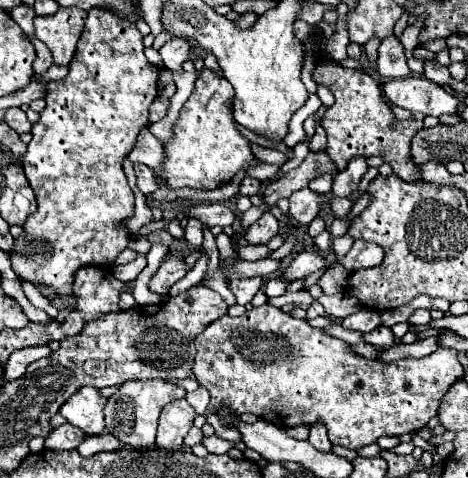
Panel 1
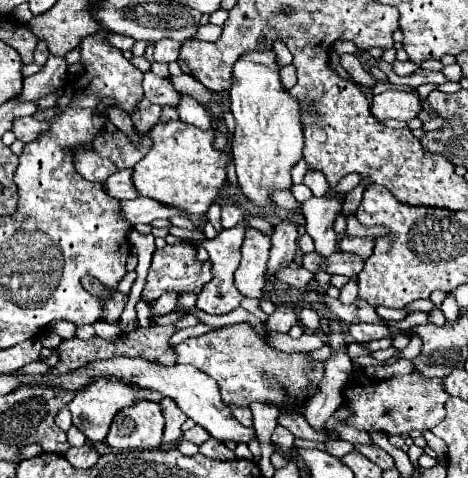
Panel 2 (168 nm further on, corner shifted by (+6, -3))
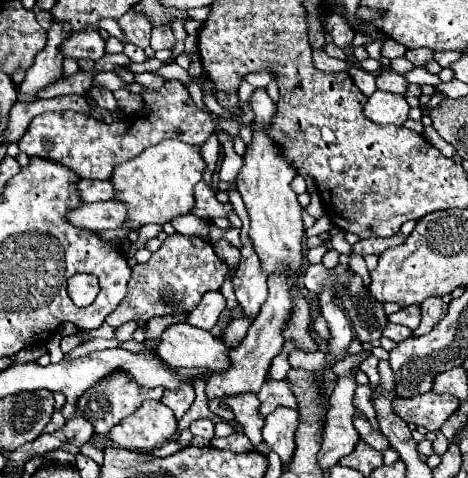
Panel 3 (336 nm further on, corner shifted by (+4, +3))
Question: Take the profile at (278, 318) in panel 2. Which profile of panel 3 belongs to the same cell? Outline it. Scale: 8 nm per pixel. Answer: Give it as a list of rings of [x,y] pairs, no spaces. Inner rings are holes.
[[[286,272],[272,274],[270,280],[268,280],[268,288],[270,288],[268,300],[264,302],[264,308],[260,310],[260,314],[256,316],[256,320],[248,328],[246,338],[242,340],[242,344],[238,348],[230,350],[230,354],[228,354],[228,358],[230,358],[228,368],[224,372],[212,372],[208,376],[208,382],[206,382],[206,396],[208,396],[208,400],[224,398],[228,394],[240,394],[240,392],[258,392],[260,386],[266,380],[266,374],[268,374],[272,358],[282,352],[284,338],[280,336],[280,328],[284,328],[284,320],[288,320],[288,312],[292,308],[288,274]]]

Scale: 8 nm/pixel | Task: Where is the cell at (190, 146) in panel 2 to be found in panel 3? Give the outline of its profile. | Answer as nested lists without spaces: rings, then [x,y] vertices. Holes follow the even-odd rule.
[[[164,140],[164,144],[156,144],[152,148],[146,148],[140,156],[136,156],[136,160],[128,160],[128,162],[118,164],[112,172],[110,182],[114,186],[112,200],[122,202],[128,208],[128,216],[126,216],[122,228],[140,230],[144,224],[166,224],[176,216],[188,214],[192,210],[192,204],[194,204],[194,186],[202,180],[204,166],[206,164],[200,158],[200,150],[190,148],[188,144],[184,144],[180,140]]]

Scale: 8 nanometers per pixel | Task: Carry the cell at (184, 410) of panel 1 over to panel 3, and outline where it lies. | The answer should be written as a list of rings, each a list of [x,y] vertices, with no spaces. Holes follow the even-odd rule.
[[[184,380],[184,384],[180,386],[180,388],[176,388],[176,390],[166,390],[164,392],[164,396],[162,396],[162,402],[176,414],[176,418],[180,420],[182,416],[184,416],[184,412],[192,406],[192,402],[194,402],[194,386],[188,382],[188,380]]]

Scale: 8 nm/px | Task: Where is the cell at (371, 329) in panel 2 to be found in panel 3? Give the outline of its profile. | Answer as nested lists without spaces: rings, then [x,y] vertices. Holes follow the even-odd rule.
[[[388,324],[388,328],[384,328],[384,336],[394,340],[394,342],[402,342],[402,340],[412,336],[412,330],[408,326],[402,326],[402,324]]]

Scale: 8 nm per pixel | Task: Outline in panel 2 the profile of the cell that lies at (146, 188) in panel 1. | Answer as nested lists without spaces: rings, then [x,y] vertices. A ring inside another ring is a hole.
[[[132,168],[118,170],[104,182],[104,186],[106,186],[108,194],[118,200],[130,200],[130,198],[138,196],[138,190],[134,188],[134,182],[132,182]]]

